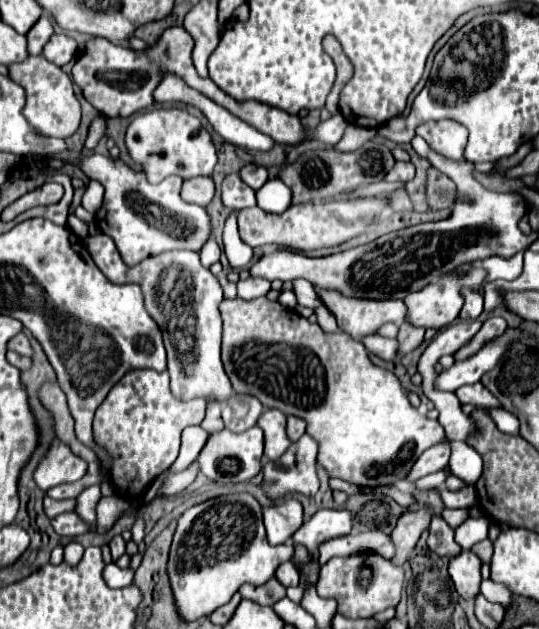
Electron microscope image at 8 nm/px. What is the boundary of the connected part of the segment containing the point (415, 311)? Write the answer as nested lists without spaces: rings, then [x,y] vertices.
[[[476,264],[476,266],[468,268],[466,272],[446,274],[446,276],[442,276],[440,280],[436,280],[436,282],[432,282],[432,284],[428,284],[426,288],[422,288],[420,292],[408,294],[408,296],[404,298],[404,304],[406,304],[406,310],[408,310],[408,312],[406,312],[406,320],[408,320],[412,326],[424,328],[424,330],[428,330],[428,328],[442,330],[442,328],[446,328],[446,326],[458,316],[458,312],[460,312],[460,308],[462,308],[460,288],[462,288],[462,286],[470,286],[470,288],[476,288],[476,290],[478,290],[484,274],[486,274],[486,272],[482,270],[482,266]]]

